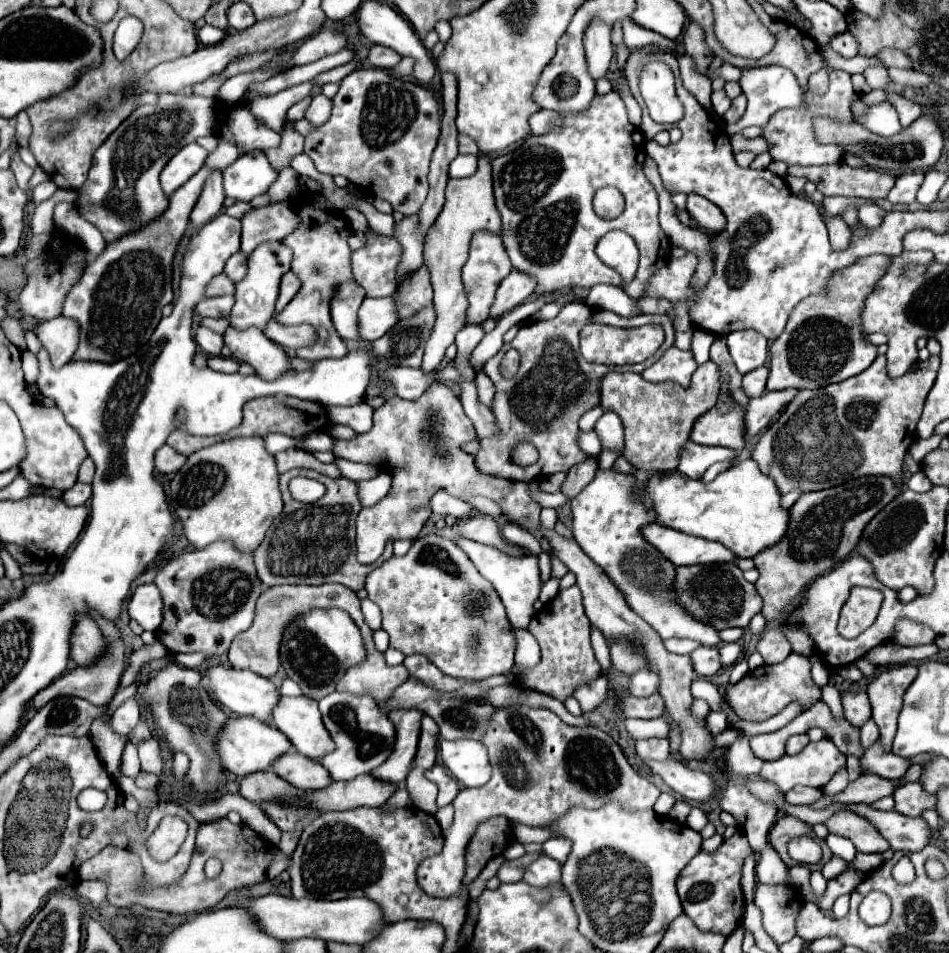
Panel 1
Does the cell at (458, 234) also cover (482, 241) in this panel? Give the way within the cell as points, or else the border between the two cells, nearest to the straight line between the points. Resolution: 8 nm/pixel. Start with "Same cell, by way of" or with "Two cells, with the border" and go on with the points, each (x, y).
Two cells, with the border (466, 319), (467, 297), (461, 280), (461, 272), (466, 261), (469, 259), (472, 237), (481, 230), (501, 234)

